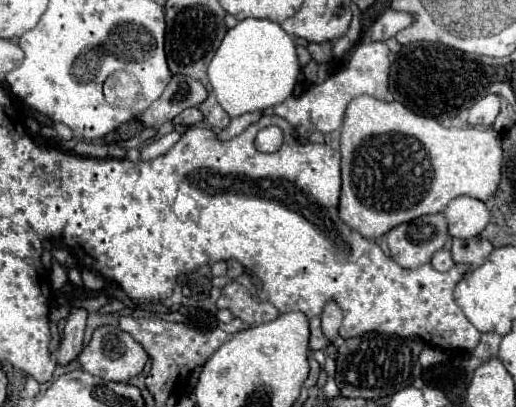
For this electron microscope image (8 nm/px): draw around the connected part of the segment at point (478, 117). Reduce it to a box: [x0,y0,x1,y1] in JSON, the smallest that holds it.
[469,94,499,126]

